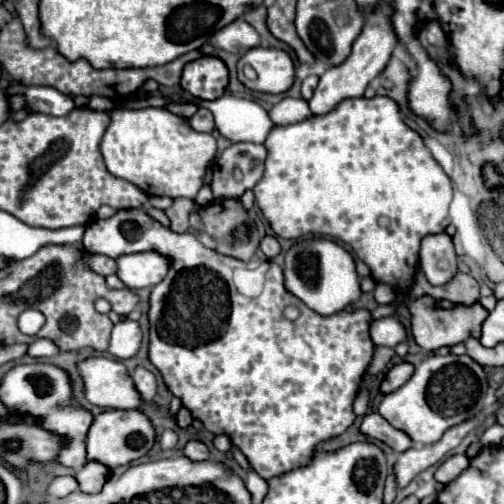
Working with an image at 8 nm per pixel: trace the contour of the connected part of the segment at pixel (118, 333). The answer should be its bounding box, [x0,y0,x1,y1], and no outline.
[109,320,143,360]

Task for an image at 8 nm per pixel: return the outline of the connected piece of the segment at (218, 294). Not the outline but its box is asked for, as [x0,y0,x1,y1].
[83,210,375,480]

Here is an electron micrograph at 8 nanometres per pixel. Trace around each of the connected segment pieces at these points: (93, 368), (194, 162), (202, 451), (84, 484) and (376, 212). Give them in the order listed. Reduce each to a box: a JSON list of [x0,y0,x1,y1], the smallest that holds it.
[[79,356,145,410],[101,108,217,198],[183,440,209,462],[75,462,111,494],[253,96,453,294]]

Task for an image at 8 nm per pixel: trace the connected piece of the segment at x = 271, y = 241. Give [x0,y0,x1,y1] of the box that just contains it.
[261,236,279,260]

